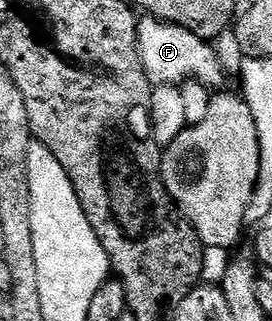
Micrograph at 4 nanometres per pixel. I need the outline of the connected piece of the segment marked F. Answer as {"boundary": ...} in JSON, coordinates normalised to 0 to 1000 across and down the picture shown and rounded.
{"boundary":[[[526,50],[507,59],[496,109],[511,140],[511,184],[559,271],[640,268],[691,249],[713,249],[735,268],[765,274],[831,271],[820,265],[835,255],[835,231],[820,221],[816,187],[776,146],[787,140],[695,100],[695,87],[665,87],[632,69],[596,69],[588,56]]]}

